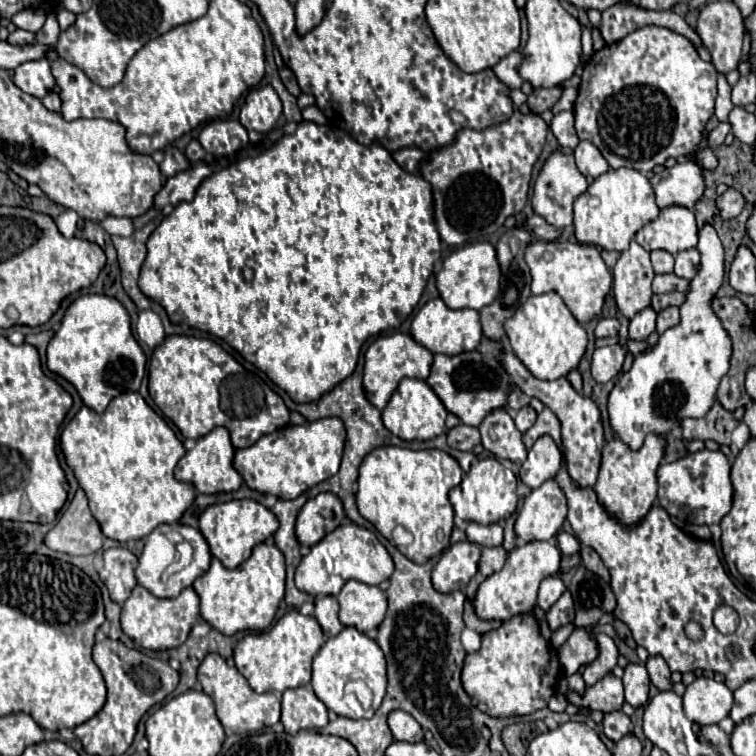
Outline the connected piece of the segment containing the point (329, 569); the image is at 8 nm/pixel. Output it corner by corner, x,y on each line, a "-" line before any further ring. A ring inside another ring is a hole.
356,523
340,525
316,543
308,555
302,557
296,569
296,585
310,595
338,595
346,581
356,579
366,585
380,585
394,573
394,561
386,547
378,541
376,533

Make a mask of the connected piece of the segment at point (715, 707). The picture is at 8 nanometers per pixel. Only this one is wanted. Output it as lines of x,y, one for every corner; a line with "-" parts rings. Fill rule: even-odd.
698,677
694,683
690,683
682,699
686,717
698,725
720,723
730,715
734,705
732,691
724,683
706,677

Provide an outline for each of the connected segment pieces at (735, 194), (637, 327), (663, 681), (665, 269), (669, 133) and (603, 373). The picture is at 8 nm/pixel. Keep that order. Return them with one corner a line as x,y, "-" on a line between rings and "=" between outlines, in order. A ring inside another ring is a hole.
730,187
724,195
718,197
718,209
720,209
720,215
724,219
730,219
730,217
738,217
740,211
744,209
746,205
746,199
742,195
742,191
=
646,307
630,321
630,337
636,341
644,341
650,333
656,331
656,311
652,307
=
650,657
646,663
650,681
660,689
660,691
670,691
672,689
672,681
670,681
670,667
666,665
666,661
662,657
=
652,251
650,259
652,259
654,273
658,273
658,275
674,271
674,257
668,251
=
646,25
628,33
622,41
604,45
596,51
582,73
578,99
574,103
574,127
578,139
594,143
612,169
630,167
648,173
668,159
694,153
698,149
704,127
714,115
716,101
716,69
700,59
696,47
672,29
=
620,343
596,349
594,359
592,359
592,377
598,383
612,381
622,371
624,357
626,357
626,351
624,351
624,347

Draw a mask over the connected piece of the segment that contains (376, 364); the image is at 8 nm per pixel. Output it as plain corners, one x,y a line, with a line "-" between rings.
392,333
378,337
366,351
366,365
364,365
364,391
370,403
378,409
384,409
388,399
392,397
394,389
398,387
400,379
404,377
416,377
416,379
428,379
432,367
432,353
416,343
412,335
408,333

